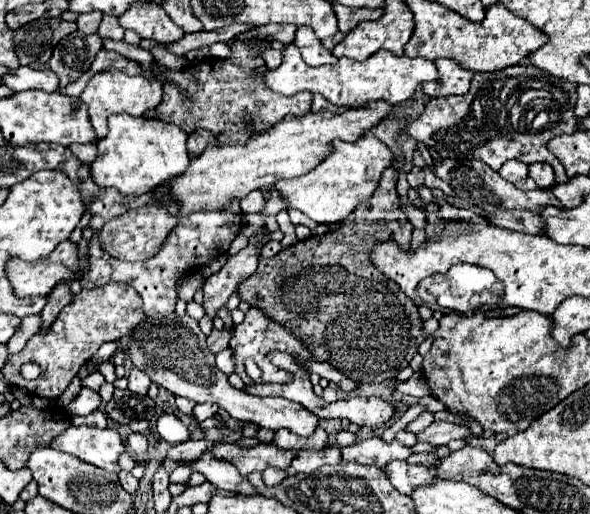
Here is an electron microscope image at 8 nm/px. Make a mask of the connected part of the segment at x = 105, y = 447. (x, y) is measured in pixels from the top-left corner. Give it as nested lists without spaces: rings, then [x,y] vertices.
[[[71,426],[57,436],[51,448],[77,456],[83,462],[99,466],[103,470],[119,474],[119,456],[125,452],[125,444],[117,430],[99,430],[91,426]]]

